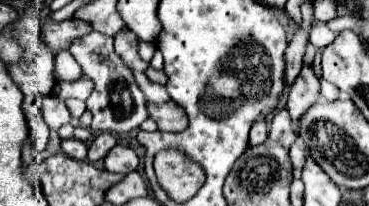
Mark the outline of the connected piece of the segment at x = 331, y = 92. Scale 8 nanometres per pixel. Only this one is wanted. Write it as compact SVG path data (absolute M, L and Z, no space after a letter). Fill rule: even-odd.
M321 76L319 77L319 83L321 85L322 93L322 96L320 96L320 98L322 98L322 100L326 99L328 101L335 101L340 98L340 91L333 84L325 81L325 79L323 79Z

